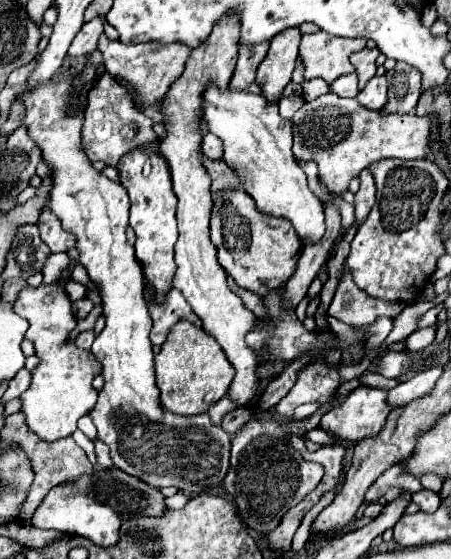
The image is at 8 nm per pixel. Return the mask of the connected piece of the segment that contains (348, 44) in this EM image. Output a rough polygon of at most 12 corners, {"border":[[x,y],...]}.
{"border":[[303,34],[305,80],[353,72],[349,56],[365,38]]}

